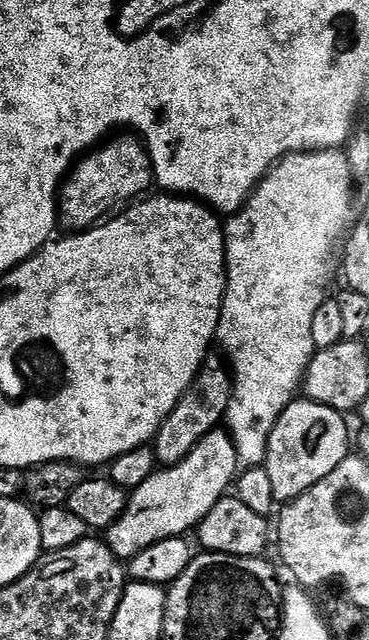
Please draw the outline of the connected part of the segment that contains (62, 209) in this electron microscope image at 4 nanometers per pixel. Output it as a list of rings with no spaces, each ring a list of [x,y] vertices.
[[[134,136],[112,138],[104,142],[101,146],[94,148],[85,156],[82,156],[75,164],[70,173],[66,176],[58,194],[58,220],[60,224],[67,227],[69,231],[80,231],[92,228],[97,222],[100,222],[111,210],[113,205],[121,202],[127,203],[149,190],[149,185],[154,182],[153,168],[150,163],[149,155],[145,150],[144,144]]]

